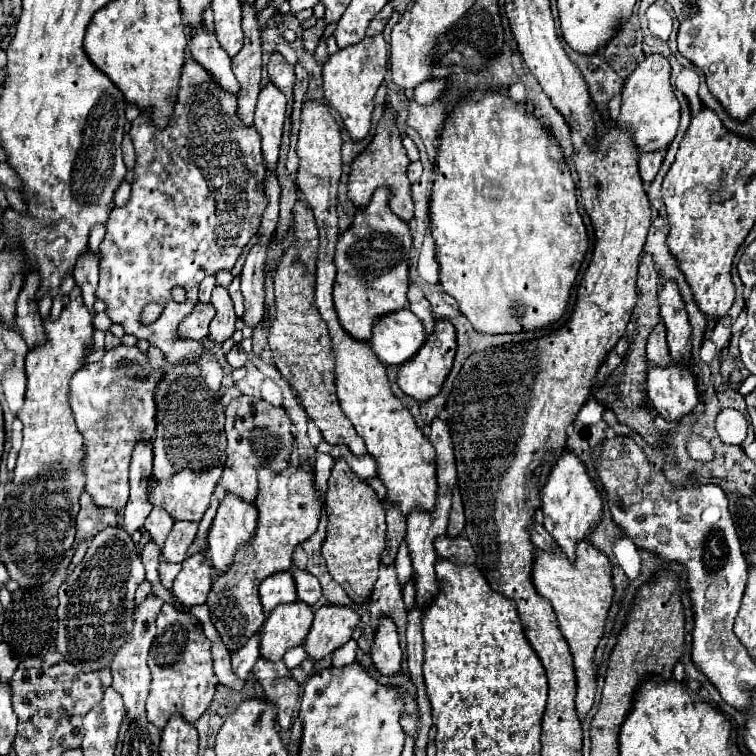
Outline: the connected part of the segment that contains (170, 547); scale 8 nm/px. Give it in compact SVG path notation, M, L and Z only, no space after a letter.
M175 522L163 544L163 560L165 562L183 562L187 558L187 550L195 540L197 522Z

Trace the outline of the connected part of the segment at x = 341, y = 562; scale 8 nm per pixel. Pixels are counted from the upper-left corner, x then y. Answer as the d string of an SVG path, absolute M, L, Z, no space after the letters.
M337 460L329 478L329 488L325 496L327 512L327 538L323 542L323 556L331 578L341 584L341 588L351 596L353 602L363 604L371 598L373 586L379 576L379 558L385 550L385 508L377 498L375 490L359 480L345 460Z

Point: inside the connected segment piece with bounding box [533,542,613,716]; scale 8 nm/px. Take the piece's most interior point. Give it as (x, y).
(581, 592)

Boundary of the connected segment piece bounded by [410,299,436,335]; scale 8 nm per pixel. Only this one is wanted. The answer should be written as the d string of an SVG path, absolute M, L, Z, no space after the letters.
M428 300L410 304L410 310L420 318L427 335L430 335L434 331L435 315L433 314L431 305Z

